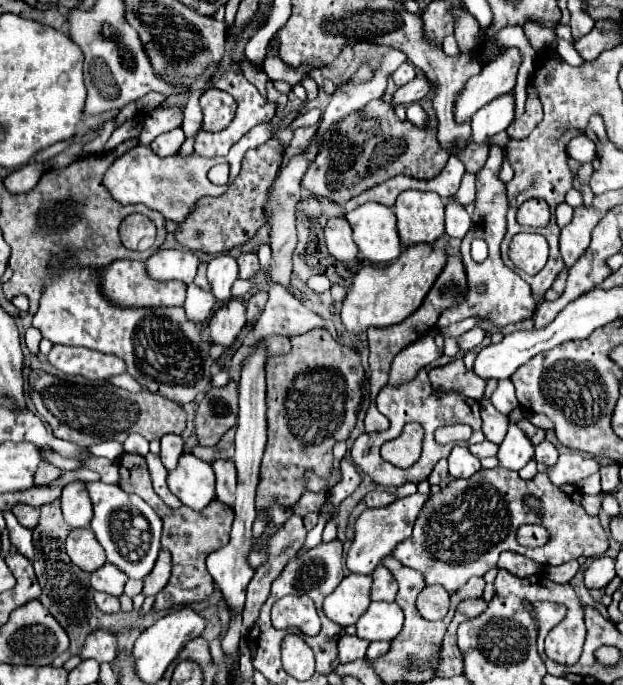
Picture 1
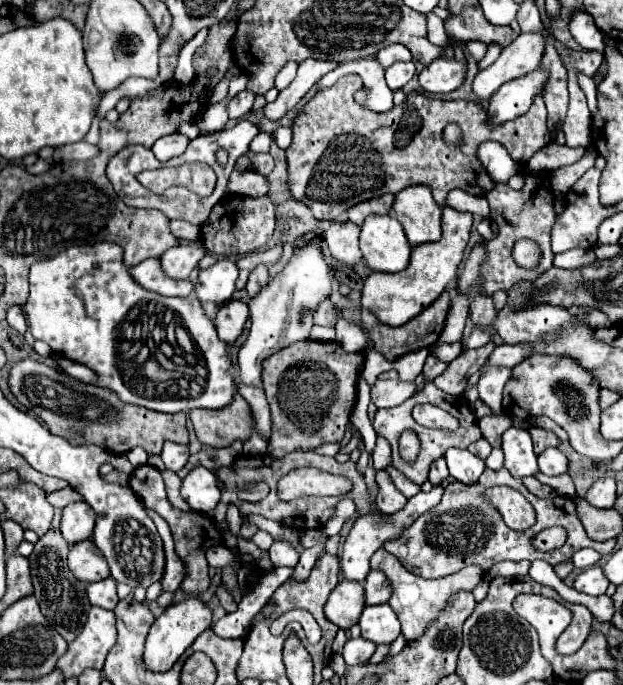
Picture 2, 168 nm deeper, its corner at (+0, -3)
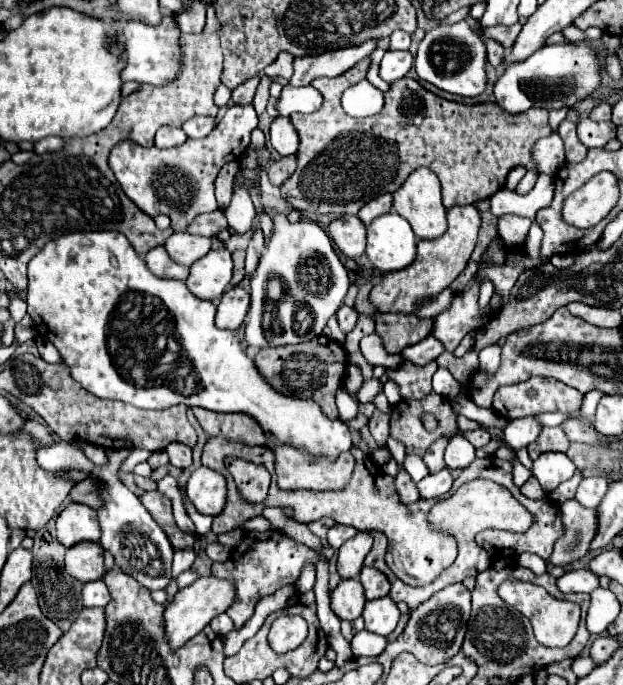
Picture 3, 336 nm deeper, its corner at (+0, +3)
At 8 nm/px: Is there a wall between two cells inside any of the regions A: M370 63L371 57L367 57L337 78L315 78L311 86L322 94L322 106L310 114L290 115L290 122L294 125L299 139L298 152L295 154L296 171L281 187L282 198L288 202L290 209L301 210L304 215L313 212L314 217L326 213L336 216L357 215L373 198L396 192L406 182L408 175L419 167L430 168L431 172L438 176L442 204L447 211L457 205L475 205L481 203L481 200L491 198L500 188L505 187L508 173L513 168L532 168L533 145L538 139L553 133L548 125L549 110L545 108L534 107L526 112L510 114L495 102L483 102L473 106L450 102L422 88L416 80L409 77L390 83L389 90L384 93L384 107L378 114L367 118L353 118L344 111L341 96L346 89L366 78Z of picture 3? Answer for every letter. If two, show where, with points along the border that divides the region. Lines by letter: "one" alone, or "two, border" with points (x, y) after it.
A: one

